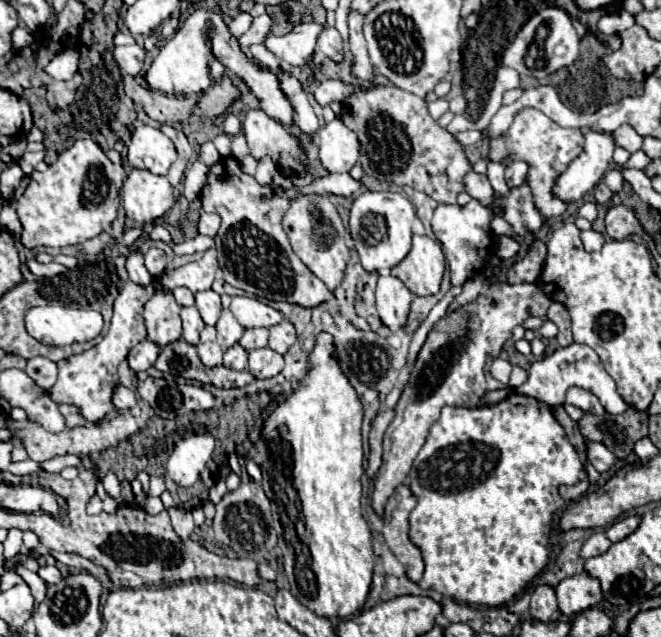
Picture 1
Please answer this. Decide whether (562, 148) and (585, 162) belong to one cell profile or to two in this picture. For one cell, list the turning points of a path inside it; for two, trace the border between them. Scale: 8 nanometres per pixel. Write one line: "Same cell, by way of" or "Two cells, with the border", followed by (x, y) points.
Two cells, with the border (569, 204), (555, 198), (552, 189), (558, 175), (561, 175), (568, 168), (568, 165), (582, 153), (585, 145), (585, 135)

